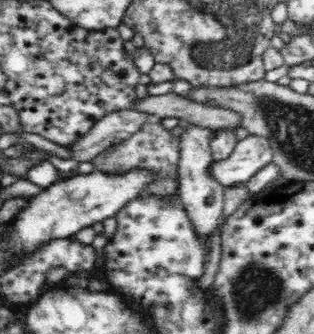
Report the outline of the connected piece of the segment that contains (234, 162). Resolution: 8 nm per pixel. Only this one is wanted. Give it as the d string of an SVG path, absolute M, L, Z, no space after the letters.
M258 135L236 142L232 154L210 164L211 176L224 188L236 183L245 184L256 171L273 162L273 150L267 138Z

